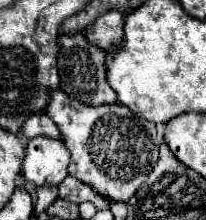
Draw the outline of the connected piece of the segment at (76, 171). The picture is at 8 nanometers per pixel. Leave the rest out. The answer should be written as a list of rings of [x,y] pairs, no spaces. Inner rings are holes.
[[[61,89],[49,95],[51,99],[45,107],[45,113],[55,121],[61,131],[61,139],[71,151],[69,175],[93,185],[95,191],[105,199],[127,203],[159,159],[155,123],[135,117],[135,113],[121,103],[89,107],[67,97],[67,93]]]

